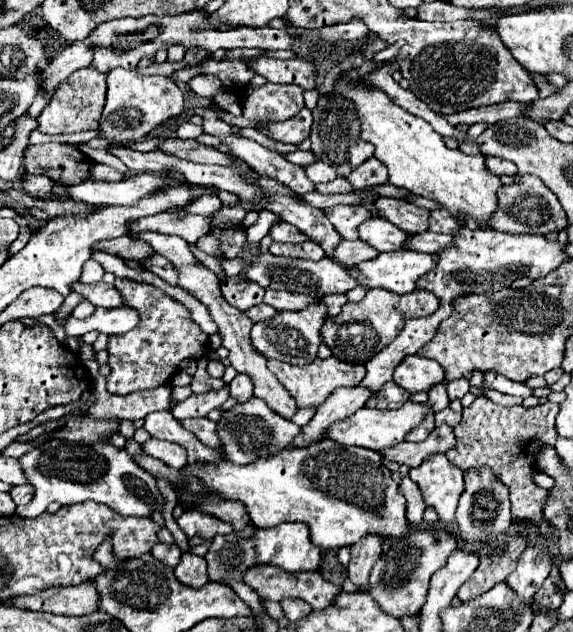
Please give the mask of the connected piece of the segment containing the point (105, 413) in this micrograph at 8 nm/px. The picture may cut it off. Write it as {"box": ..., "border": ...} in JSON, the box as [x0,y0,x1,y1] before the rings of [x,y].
{"box":[85,373,173,421],"border":[[[101,373],[95,377],[95,395],[97,395],[95,405],[91,407],[91,411],[85,413],[85,415],[91,413],[93,419],[117,417],[117,419],[135,421],[135,419],[143,419],[151,411],[169,409],[173,403],[169,385],[161,385],[151,391],[137,391],[129,395],[111,395],[105,389],[105,377]]]}

